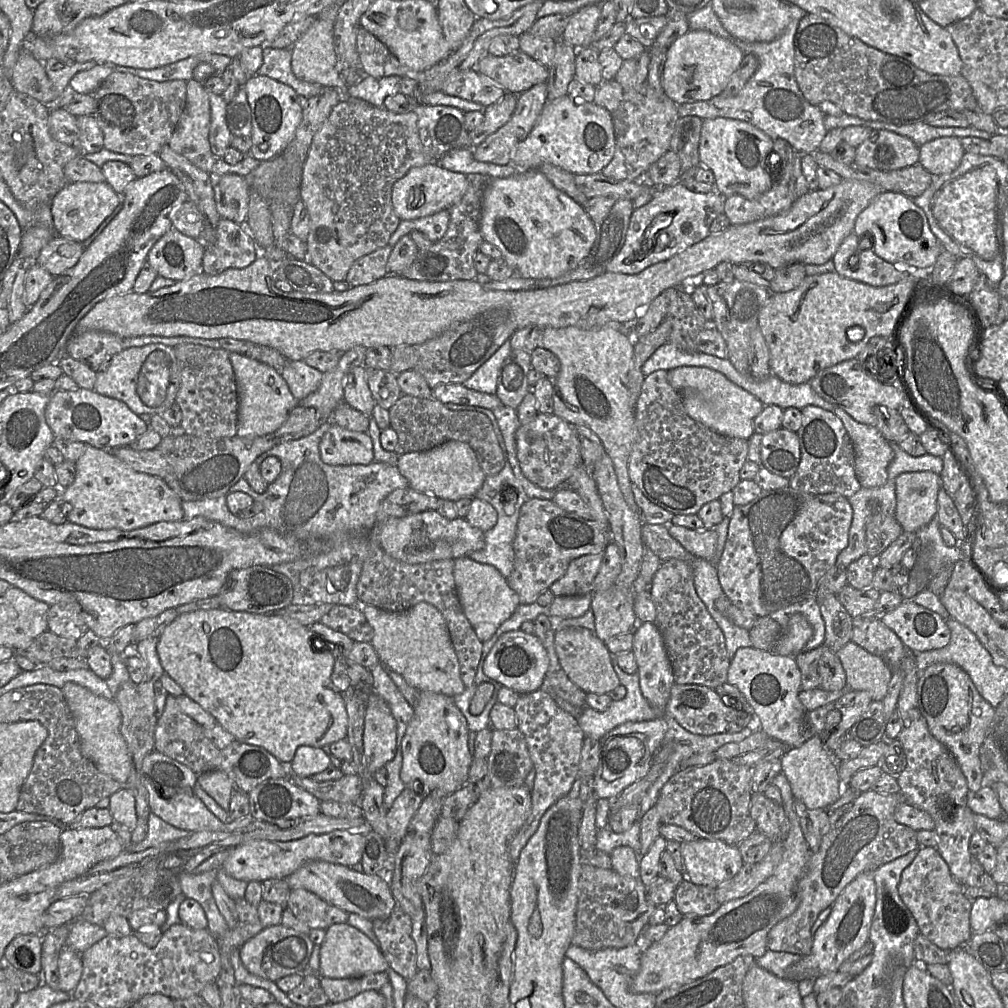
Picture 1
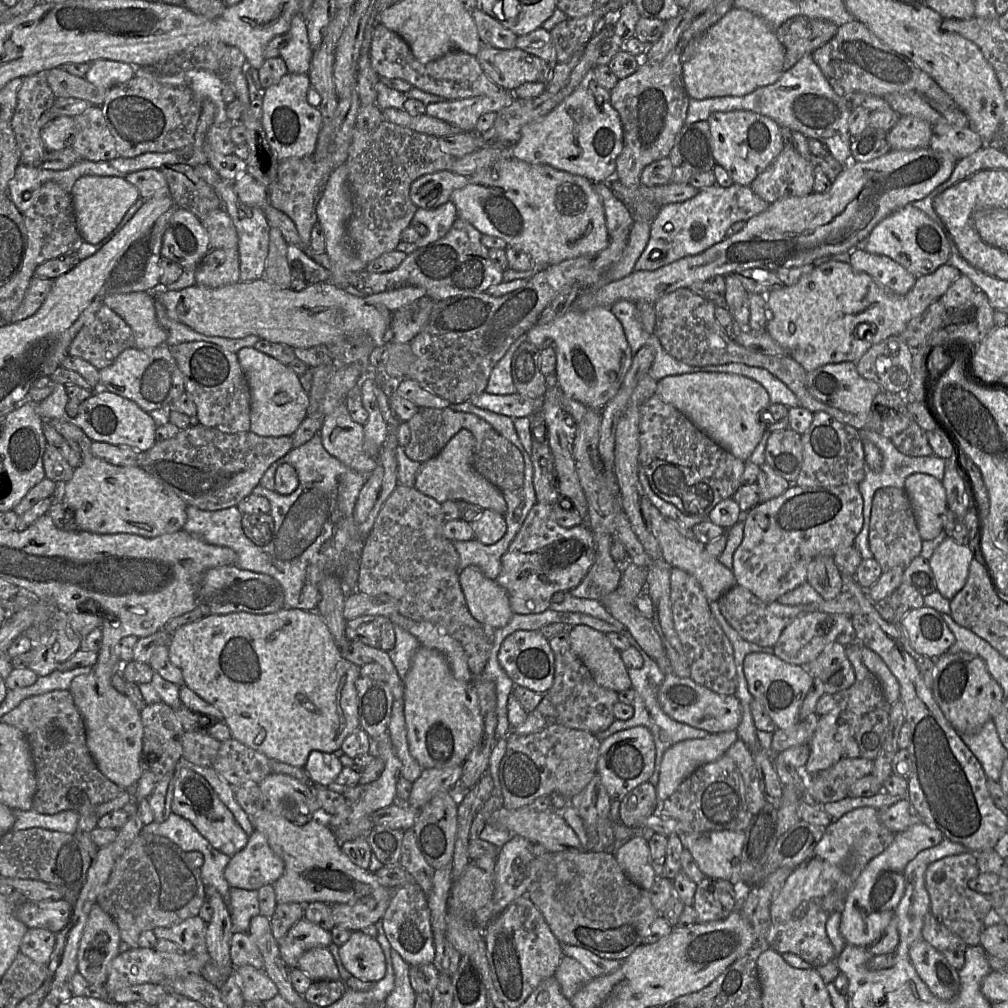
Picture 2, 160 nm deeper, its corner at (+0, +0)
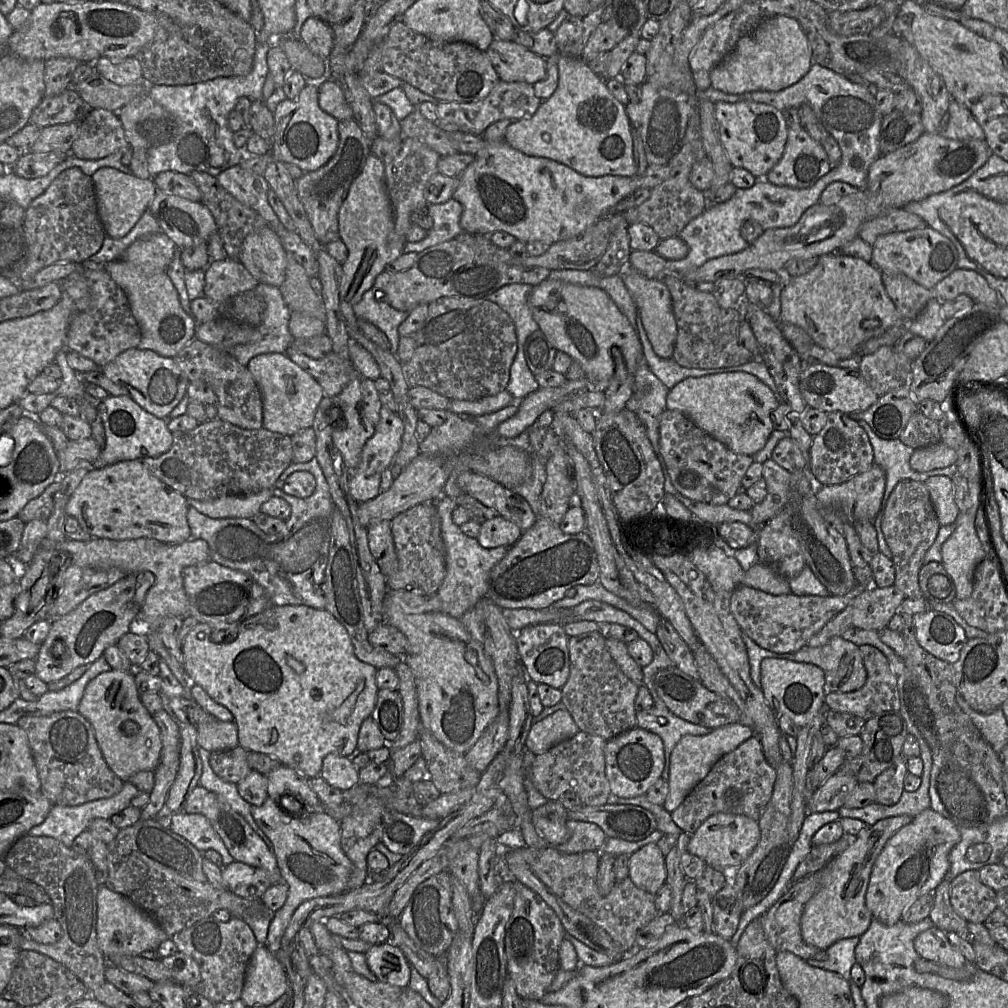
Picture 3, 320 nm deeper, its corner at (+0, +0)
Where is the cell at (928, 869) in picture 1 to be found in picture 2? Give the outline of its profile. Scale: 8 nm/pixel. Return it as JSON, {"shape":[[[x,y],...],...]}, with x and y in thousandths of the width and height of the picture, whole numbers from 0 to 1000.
{"shape":[[[963,845],[938,849],[924,856],[918,864],[918,879],[923,891],[924,907],[960,938],[972,937],[978,922],[976,912],[983,901],[983,888],[964,883],[961,875],[971,867],[968,848]]]}

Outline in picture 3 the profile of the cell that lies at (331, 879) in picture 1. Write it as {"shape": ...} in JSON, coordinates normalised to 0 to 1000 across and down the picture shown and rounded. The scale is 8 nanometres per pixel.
{"shape":[[[267,791],[259,800],[249,800],[250,810],[260,825],[270,836],[280,874],[286,878],[286,888],[282,898],[271,906],[266,921],[265,940],[274,945],[279,939],[280,930],[296,899],[304,893],[330,889],[344,884],[349,864],[349,856],[338,839],[337,815],[321,805],[304,808],[284,806]]]}

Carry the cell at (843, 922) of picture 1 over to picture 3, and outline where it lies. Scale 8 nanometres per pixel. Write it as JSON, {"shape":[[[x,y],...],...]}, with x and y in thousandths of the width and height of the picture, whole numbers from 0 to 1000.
{"shape":[[[923,801],[912,807],[882,832],[869,852],[858,888],[866,912],[884,919],[910,891],[928,884],[941,861],[941,847],[952,833],[951,822]]]}

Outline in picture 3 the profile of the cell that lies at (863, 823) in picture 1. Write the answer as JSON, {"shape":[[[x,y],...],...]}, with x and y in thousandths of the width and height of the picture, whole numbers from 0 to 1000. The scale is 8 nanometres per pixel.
{"shape":[[[814,864],[787,875],[772,894],[756,909],[756,918],[764,937],[770,943],[781,943],[802,952],[814,942],[800,936],[795,927],[795,910],[804,891],[814,881]]]}

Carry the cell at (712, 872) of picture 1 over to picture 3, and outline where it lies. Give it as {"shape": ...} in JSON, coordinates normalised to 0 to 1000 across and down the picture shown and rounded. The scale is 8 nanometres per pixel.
{"shape":[[[711,807],[699,813],[690,825],[685,828],[683,844],[692,849],[711,863],[730,862],[746,846],[754,833],[752,814],[738,809]]]}

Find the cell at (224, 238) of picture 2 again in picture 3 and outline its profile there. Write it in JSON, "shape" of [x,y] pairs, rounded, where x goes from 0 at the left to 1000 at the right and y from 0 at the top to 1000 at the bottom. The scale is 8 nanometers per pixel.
{"shape":[[[267,225],[245,233],[236,259],[260,282],[277,286],[283,279],[285,250],[276,231]]]}

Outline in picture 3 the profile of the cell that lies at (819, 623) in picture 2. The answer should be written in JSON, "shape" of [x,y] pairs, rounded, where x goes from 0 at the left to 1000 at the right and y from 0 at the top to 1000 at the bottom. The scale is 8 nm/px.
{"shape":[[[865,580],[865,582],[855,587],[845,587],[844,596],[841,601],[809,629],[802,636],[801,641],[816,641],[826,632],[835,631],[839,625],[846,622],[874,626],[880,623],[882,616],[891,607],[891,603],[898,593],[899,591],[888,580],[878,583]]]}

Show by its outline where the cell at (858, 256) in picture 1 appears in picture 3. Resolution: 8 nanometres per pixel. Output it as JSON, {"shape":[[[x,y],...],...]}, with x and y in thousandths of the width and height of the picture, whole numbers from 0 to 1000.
{"shape":[[[875,271],[875,280],[896,317],[907,316],[926,295],[925,288],[897,272]]]}

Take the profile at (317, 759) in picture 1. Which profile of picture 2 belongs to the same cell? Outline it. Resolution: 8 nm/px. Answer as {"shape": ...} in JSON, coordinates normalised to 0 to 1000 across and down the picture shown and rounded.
{"shape":[[[312,744],[307,748],[302,763],[311,779],[325,780],[332,776],[340,761],[331,747]]]}

